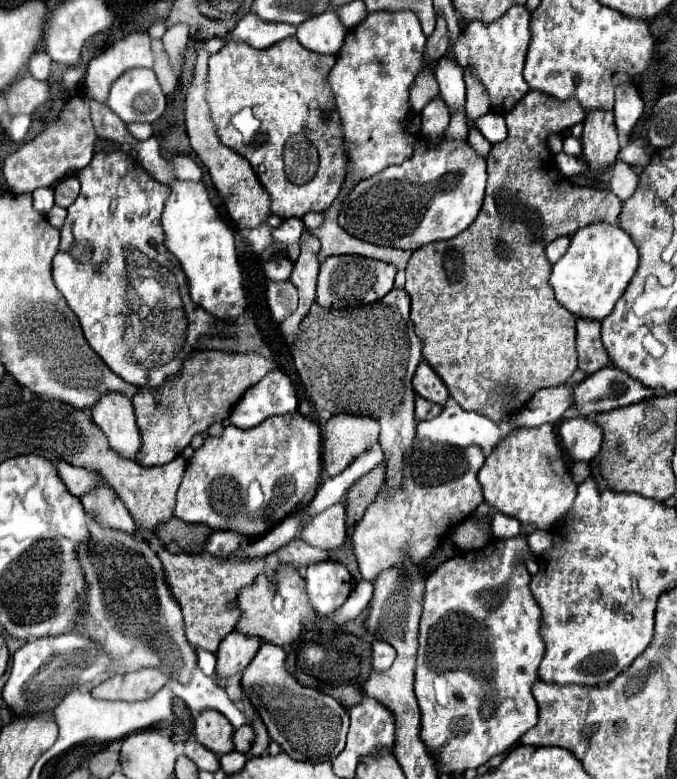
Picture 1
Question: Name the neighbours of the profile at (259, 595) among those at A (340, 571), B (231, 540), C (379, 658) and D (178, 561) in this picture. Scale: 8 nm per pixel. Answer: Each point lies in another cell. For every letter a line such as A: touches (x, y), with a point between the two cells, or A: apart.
A: touches (309, 598)
B: apart
C: apart
D: touches (235, 601)

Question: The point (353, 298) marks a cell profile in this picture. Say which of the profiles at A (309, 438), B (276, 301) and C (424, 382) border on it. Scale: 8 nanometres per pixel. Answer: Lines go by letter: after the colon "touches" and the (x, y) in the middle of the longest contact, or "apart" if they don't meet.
A: apart
B: apart
C: apart

